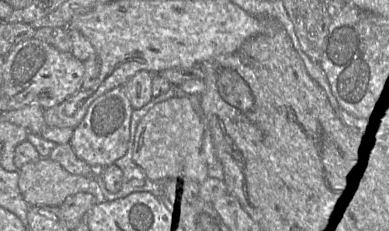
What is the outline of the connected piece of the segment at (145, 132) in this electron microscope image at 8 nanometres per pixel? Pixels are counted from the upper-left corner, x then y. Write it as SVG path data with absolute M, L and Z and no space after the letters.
M172 97L154 105L137 126L132 151L133 161L152 181L180 179L201 184L207 177L202 142L205 121L185 97Z

